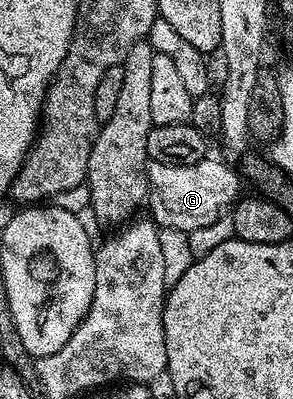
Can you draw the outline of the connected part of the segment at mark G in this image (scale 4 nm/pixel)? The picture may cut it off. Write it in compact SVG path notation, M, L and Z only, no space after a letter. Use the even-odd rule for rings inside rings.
M213 155L206 156L204 161L191 163L187 167L171 167L167 163L152 163L149 170L149 195L147 209L150 209L152 220L161 229L178 229L184 233L194 233L199 227L207 227L207 223L215 223L215 219L226 216L232 210L239 194L242 192L241 181L237 173L229 165L216 161Z

